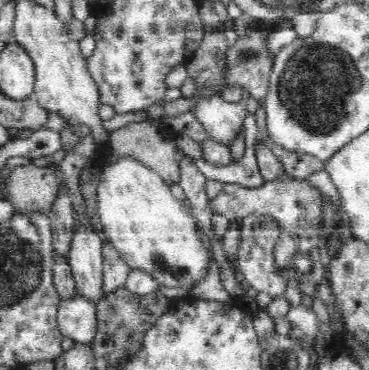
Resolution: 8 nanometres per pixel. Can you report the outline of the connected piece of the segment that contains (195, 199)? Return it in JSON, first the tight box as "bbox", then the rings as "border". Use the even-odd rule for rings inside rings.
{"bbox":[178,157,210,233],"border":[[[184,157],[179,166],[180,179],[178,185],[184,192],[186,200],[194,207],[194,217],[200,220],[202,231],[208,233],[210,227],[210,210],[208,210],[208,195],[206,195],[206,178],[198,172],[196,166],[190,164],[190,158]]]}

